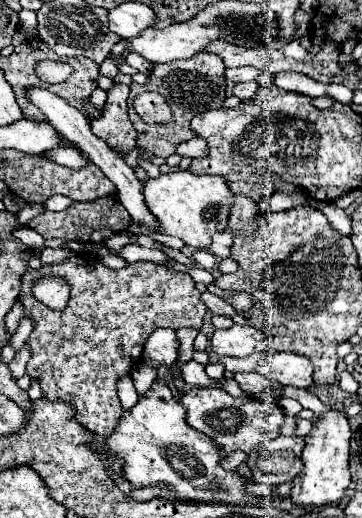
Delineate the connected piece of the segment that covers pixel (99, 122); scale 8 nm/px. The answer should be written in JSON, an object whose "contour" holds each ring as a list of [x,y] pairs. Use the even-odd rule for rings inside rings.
{"contour":[[[116,83],[114,89],[108,91],[108,101],[102,117],[92,121],[94,135],[104,139],[108,147],[120,155],[126,155],[132,149],[136,149],[136,129],[128,119],[128,93],[128,85]]]}

